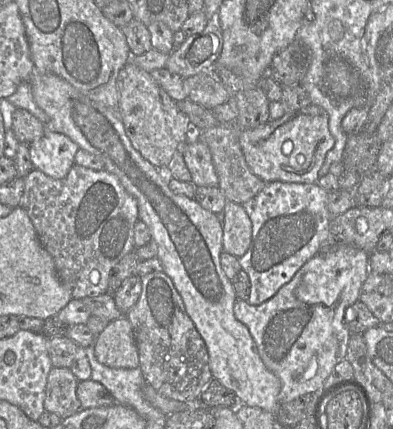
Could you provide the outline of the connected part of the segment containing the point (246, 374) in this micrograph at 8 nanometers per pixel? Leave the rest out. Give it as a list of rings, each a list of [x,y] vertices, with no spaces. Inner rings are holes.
[[[35,73],[29,82],[36,104],[49,117],[46,129],[66,135],[80,149],[97,156],[103,161],[104,170],[114,174],[125,190],[136,199],[139,220],[147,225],[152,239],[157,244],[157,258],[162,263],[163,272],[173,281],[184,302],[188,316],[206,344],[213,378],[233,391],[241,404],[276,413],[279,407],[278,395],[281,390],[281,382],[266,368],[248,328],[234,315],[234,304],[238,297],[231,280],[227,278],[220,264],[220,254],[223,251],[223,226],[217,215],[204,209],[195,199],[177,195],[168,187],[158,169],[132,146],[118,110],[110,109],[91,100],[55,74]]]

